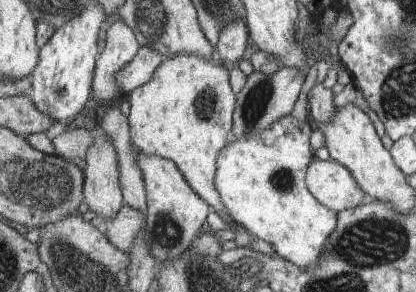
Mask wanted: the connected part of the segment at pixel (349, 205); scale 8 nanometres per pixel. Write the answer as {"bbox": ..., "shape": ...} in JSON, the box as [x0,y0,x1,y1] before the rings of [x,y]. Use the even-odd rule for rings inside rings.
{"bbox":[307,157,367,213],"shape":[[[314,157],[307,173],[307,185],[319,203],[337,213],[354,209],[367,201],[350,172],[341,163],[331,159],[321,161]]]}

